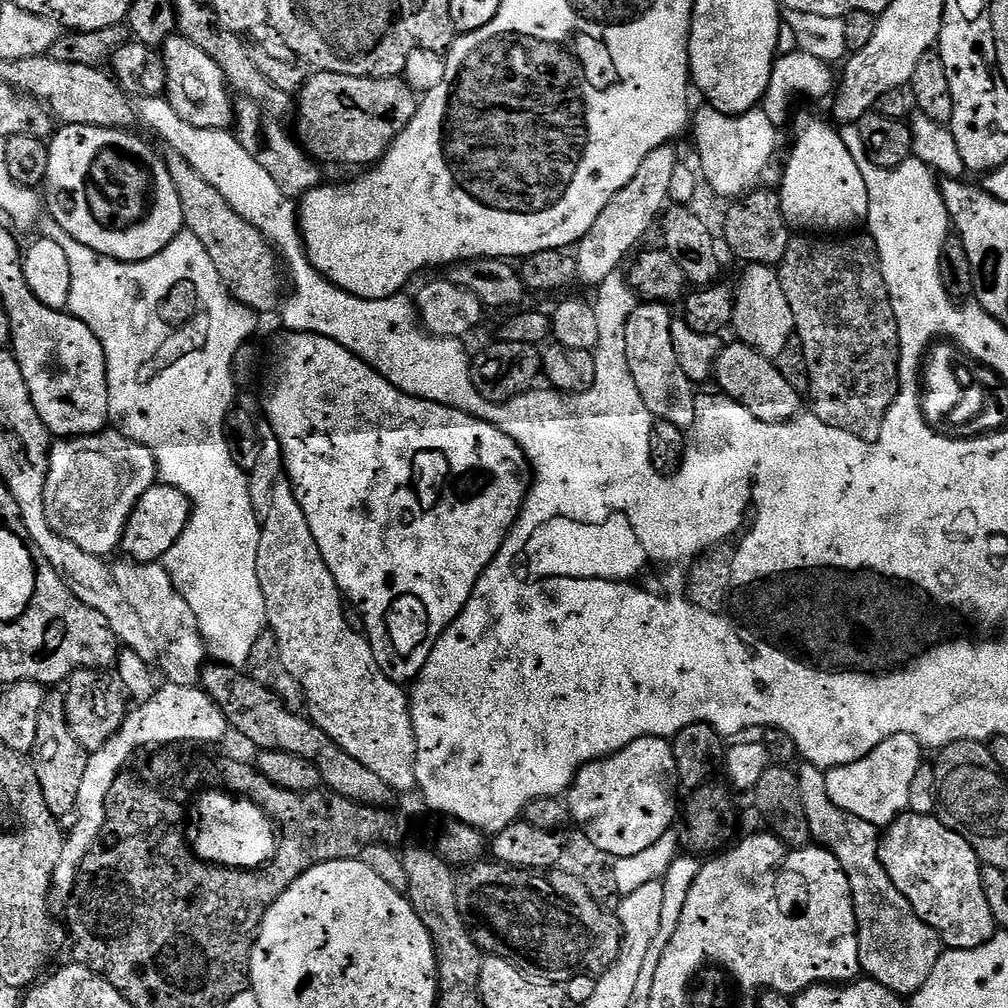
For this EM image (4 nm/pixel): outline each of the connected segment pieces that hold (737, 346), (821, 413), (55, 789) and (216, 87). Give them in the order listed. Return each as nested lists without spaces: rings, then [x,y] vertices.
[[[739,342],[725,343],[720,349],[720,356],[714,365],[715,383],[720,383],[719,391],[728,399],[746,406],[754,418],[762,422],[784,424],[801,415],[800,400],[802,394],[778,374],[775,363],[766,359],[758,350]]]
[[[796,234],[786,246],[778,271],[786,302],[794,310],[795,335],[806,354],[808,367],[807,399],[812,399],[811,415],[826,426],[846,430],[860,440],[877,440],[882,422],[900,392],[898,366],[900,343],[894,306],[882,278],[878,246],[871,234],[844,234],[839,238],[817,238],[812,234]]]
[[[49,691],[42,702],[42,714],[38,714],[38,734],[30,759],[42,786],[42,798],[46,798],[46,806],[50,806],[50,814],[54,814],[56,820],[68,822],[75,817],[78,790],[82,787],[82,774],[86,774],[89,755],[70,730],[63,691]]]
[[[175,35],[162,46],[164,65],[166,66],[166,98],[178,110],[182,122],[206,130],[215,128],[231,129],[234,124],[234,96],[222,70],[194,42],[185,36]]]

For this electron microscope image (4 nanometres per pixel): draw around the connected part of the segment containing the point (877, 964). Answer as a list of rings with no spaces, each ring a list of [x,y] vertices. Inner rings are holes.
[[[807,762],[799,766],[801,768],[796,772],[798,790],[802,790],[802,806],[806,809],[806,822],[810,822],[812,839],[838,858],[850,882],[863,975],[869,980],[877,980],[901,998],[910,998],[926,986],[926,978],[930,978],[938,958],[946,951],[946,945],[929,924],[918,918],[902,890],[890,882],[890,874],[886,874],[880,861],[881,833],[877,828],[870,822],[862,822],[862,818],[854,818],[854,814],[846,814],[846,810],[830,802],[825,769]]]

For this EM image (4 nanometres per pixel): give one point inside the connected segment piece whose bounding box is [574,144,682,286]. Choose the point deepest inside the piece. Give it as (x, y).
(636, 208)

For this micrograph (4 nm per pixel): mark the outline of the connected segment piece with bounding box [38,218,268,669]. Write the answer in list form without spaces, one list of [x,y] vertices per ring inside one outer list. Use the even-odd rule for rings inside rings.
[[[50,218],[41,219],[38,232],[43,239],[58,242],[70,262],[70,298],[68,299],[67,311],[71,315],[77,316],[86,326],[90,326],[90,330],[94,330],[94,338],[98,338],[102,342],[102,350],[106,354],[106,366],[108,367],[109,421],[119,431],[123,432],[126,438],[130,438],[152,451],[156,459],[156,471],[159,479],[165,484],[182,490],[182,494],[186,494],[186,498],[192,503],[192,513],[188,519],[186,530],[182,530],[178,542],[174,542],[174,546],[170,546],[170,550],[165,554],[162,561],[164,568],[170,574],[170,578],[176,589],[182,594],[182,598],[186,598],[186,602],[190,602],[190,610],[194,610],[194,618],[198,618],[198,626],[204,639],[207,655],[213,661],[229,664],[231,668],[243,669],[250,658],[250,650],[254,650],[254,642],[258,642],[258,638],[265,635],[268,628],[266,598],[262,598],[262,586],[258,586],[258,542],[260,541],[262,520],[261,517],[257,516],[254,506],[250,502],[248,473],[243,472],[237,466],[234,458],[230,458],[230,446],[224,437],[224,419],[237,403],[238,381],[234,371],[236,355],[240,347],[253,339],[252,331],[256,328],[257,313],[245,304],[240,304],[230,295],[228,288],[218,274],[218,269],[214,267],[214,262],[210,259],[210,254],[206,254],[206,246],[202,246],[202,242],[198,242],[198,238],[194,238],[194,234],[190,231],[185,230],[178,233],[174,242],[170,242],[170,246],[166,246],[166,250],[154,254],[154,258],[146,258],[142,262],[134,262],[133,264],[124,264],[121,260],[115,260],[90,250],[90,246],[82,246],[82,242],[70,238],[70,234],[66,234],[66,230],[62,230],[62,226],[58,226],[58,222],[54,222]]]

